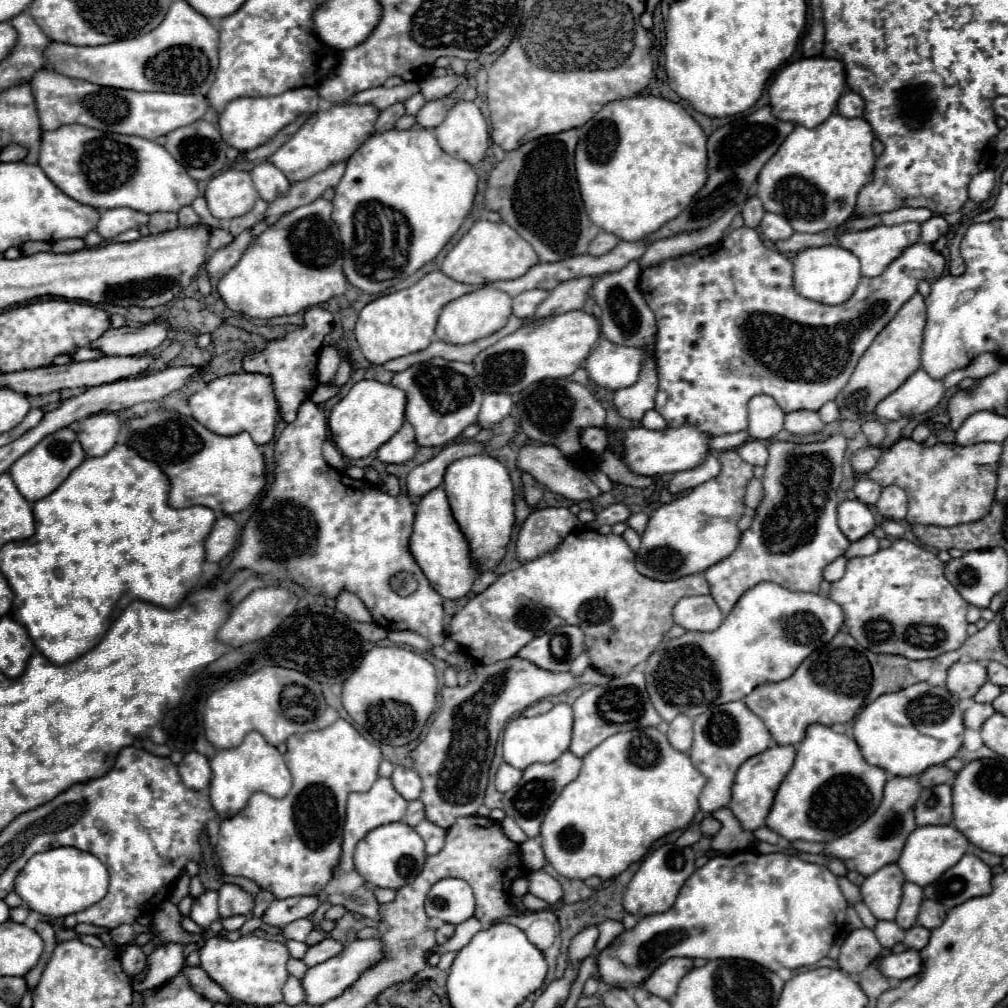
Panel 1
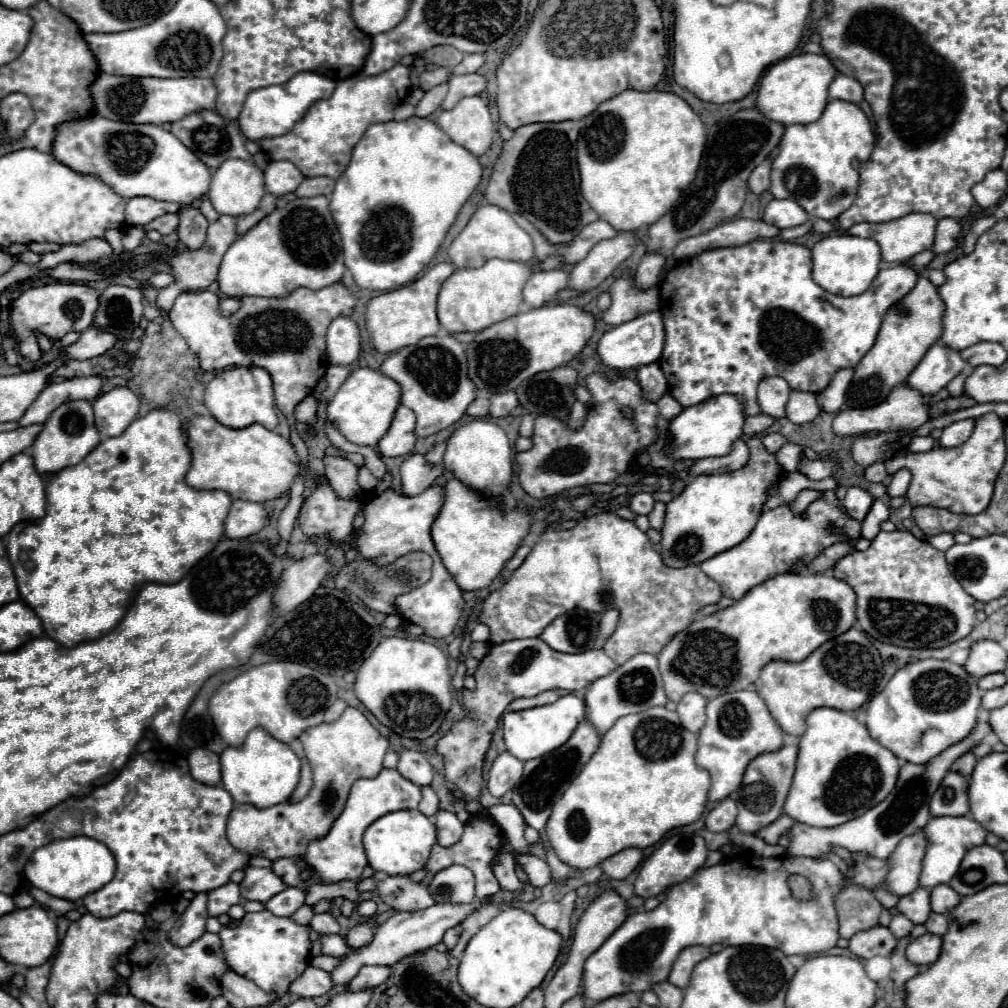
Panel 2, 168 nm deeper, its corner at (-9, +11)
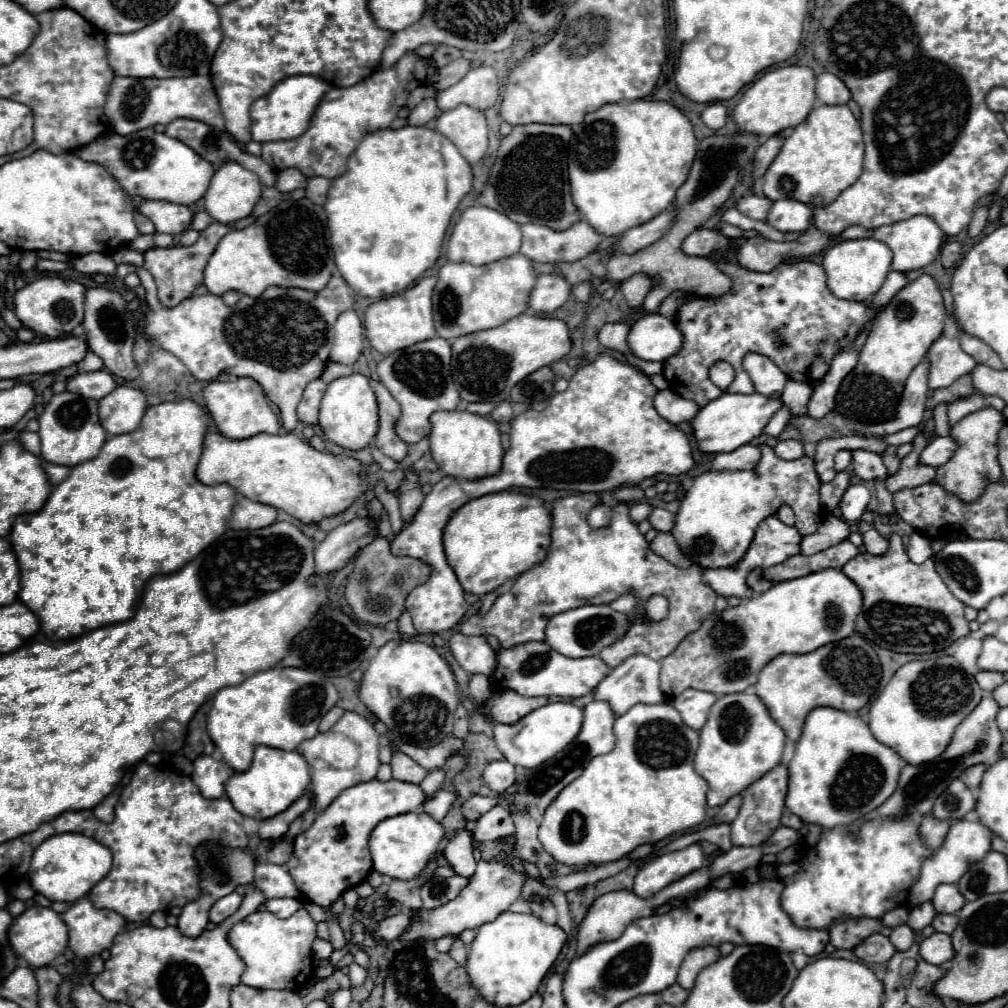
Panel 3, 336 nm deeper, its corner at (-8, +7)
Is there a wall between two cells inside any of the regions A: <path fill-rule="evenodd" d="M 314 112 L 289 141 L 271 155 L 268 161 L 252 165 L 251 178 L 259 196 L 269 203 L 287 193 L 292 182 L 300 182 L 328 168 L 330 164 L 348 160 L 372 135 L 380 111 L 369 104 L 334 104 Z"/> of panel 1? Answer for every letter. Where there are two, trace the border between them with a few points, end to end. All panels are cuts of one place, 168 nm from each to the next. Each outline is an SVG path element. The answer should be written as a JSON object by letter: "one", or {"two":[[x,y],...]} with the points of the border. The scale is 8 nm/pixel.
{"A":{"two":[[268,161],[280,171],[290,183]]}}

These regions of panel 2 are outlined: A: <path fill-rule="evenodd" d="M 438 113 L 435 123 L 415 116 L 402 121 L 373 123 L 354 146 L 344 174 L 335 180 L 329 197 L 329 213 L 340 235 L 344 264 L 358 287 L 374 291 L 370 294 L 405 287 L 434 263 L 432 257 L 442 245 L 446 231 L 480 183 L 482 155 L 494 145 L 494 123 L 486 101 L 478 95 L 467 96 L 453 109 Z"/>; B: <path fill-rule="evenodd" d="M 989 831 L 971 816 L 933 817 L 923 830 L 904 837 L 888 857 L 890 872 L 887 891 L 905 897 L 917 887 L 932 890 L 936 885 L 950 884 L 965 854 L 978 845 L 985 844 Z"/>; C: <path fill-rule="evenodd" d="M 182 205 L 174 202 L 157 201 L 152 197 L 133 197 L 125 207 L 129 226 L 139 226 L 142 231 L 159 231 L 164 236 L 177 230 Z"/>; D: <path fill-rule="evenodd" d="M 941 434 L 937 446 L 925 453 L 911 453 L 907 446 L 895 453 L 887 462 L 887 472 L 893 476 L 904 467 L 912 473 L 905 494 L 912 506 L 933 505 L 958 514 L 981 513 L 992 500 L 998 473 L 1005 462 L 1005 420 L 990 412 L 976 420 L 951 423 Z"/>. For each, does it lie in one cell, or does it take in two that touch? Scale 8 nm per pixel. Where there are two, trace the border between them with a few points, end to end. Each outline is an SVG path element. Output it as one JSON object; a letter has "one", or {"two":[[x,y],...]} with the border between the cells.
{"A":{"two":[[435,124],[456,143],[480,159]]},"B":{"two":[[923,830],[926,835],[927,845],[918,877],[919,886]]},"C":{"two":[[178,214],[167,212],[156,216],[146,224],[138,225]]},"D":{"two":[[975,420],[969,436],[961,444],[949,448],[937,446]]}}

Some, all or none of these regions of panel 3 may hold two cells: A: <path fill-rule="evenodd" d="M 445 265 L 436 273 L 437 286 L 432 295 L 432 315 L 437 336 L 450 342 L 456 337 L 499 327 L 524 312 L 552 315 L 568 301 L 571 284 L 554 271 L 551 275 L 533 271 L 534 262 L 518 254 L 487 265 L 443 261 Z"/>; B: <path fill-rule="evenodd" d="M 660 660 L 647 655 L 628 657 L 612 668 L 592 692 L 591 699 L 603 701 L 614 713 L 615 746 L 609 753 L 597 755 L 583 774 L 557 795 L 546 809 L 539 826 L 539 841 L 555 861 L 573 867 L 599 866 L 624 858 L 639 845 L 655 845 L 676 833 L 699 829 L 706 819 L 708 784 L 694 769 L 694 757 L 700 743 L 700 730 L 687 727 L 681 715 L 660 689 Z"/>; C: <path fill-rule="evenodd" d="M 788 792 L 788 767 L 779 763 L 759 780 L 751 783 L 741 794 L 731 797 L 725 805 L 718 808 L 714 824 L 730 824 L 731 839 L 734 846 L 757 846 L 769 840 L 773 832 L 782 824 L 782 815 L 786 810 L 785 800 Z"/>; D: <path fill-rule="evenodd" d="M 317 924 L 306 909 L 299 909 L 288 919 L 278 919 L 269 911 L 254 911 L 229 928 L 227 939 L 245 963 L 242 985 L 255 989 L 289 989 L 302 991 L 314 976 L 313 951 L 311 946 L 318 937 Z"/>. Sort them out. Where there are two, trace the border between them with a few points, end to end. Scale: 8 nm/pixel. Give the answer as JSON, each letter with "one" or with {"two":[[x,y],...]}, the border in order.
{"A":{"two":[[538,273],[528,294],[527,308],[529,310]]},"B":{"two":[[664,702],[661,701],[653,704],[638,703],[628,708],[616,718]]},"C":{"two":[[741,794],[741,804],[738,808],[738,813],[730,824]]},"D":"one"}

